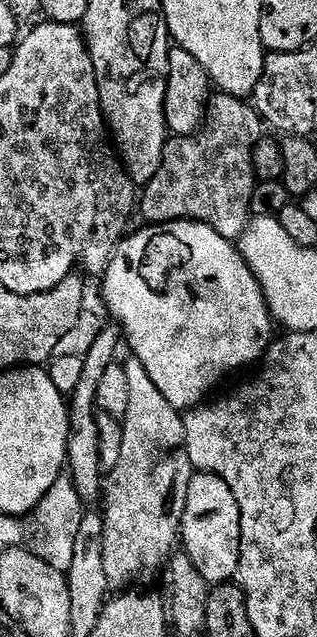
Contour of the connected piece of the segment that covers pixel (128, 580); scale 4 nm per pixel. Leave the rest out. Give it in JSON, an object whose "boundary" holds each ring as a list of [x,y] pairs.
{"boundary":[[[134,356],[125,362],[125,377],[129,380],[129,412],[121,420],[124,440],[121,443],[121,460],[106,475],[105,493],[101,498],[103,515],[103,551],[105,552],[105,576],[108,587],[131,588],[142,578],[151,578],[164,569],[183,529],[185,500],[189,496],[189,480],[193,467],[185,448],[183,414],[161,396],[157,384],[153,384],[145,364]]]}

